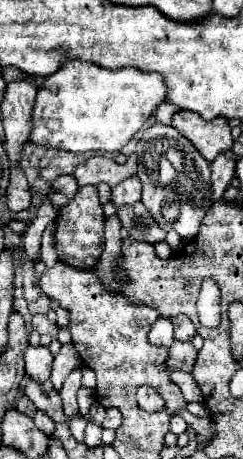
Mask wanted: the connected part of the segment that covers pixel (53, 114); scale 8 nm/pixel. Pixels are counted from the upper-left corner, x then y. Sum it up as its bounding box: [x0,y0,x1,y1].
[31,60,167,154]

